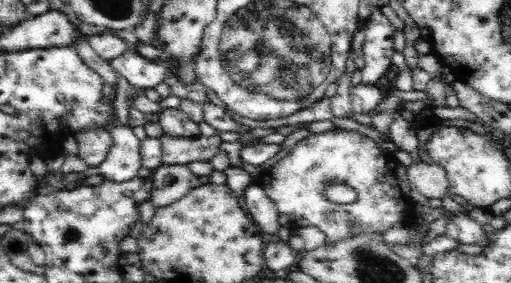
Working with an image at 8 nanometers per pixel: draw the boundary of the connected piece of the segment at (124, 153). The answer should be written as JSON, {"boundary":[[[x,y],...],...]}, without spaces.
{"boundary":[[[115,95],[108,103],[111,116],[107,118],[103,128],[111,135],[112,144],[109,153],[100,166],[89,168],[87,171],[65,174],[66,187],[96,175],[103,176],[105,180],[111,182],[123,182],[137,177],[137,171],[141,168],[140,141],[129,127],[119,121],[115,109],[117,108]]]}

